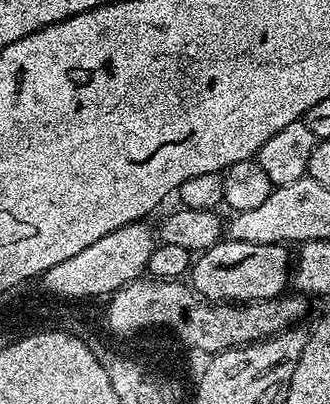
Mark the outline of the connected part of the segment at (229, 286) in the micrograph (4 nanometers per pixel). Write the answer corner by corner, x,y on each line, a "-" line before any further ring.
222,239
194,260
191,266
192,288
196,289
205,300
214,303
269,301
273,297
282,296
286,292
285,284
288,286
291,281
291,253
288,253
287,250
285,245

